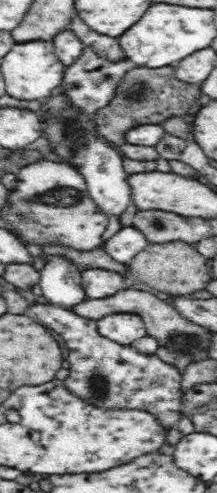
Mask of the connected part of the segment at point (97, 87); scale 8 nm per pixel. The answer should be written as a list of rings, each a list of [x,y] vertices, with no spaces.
[[[84,46],[80,56],[65,68],[60,87],[64,88],[64,92],[70,97],[74,107],[82,109],[86,115],[95,118],[97,112],[113,99],[115,88],[118,88],[119,79],[133,65],[128,59],[120,61],[106,60],[93,48]]]

